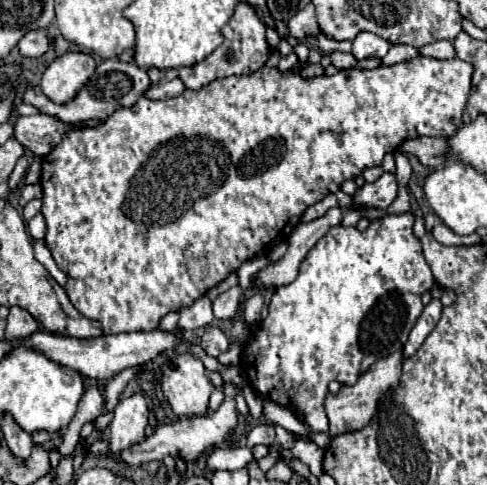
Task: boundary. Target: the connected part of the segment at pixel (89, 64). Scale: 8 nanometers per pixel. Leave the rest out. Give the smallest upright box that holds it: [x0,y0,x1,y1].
[41,51,97,103]

